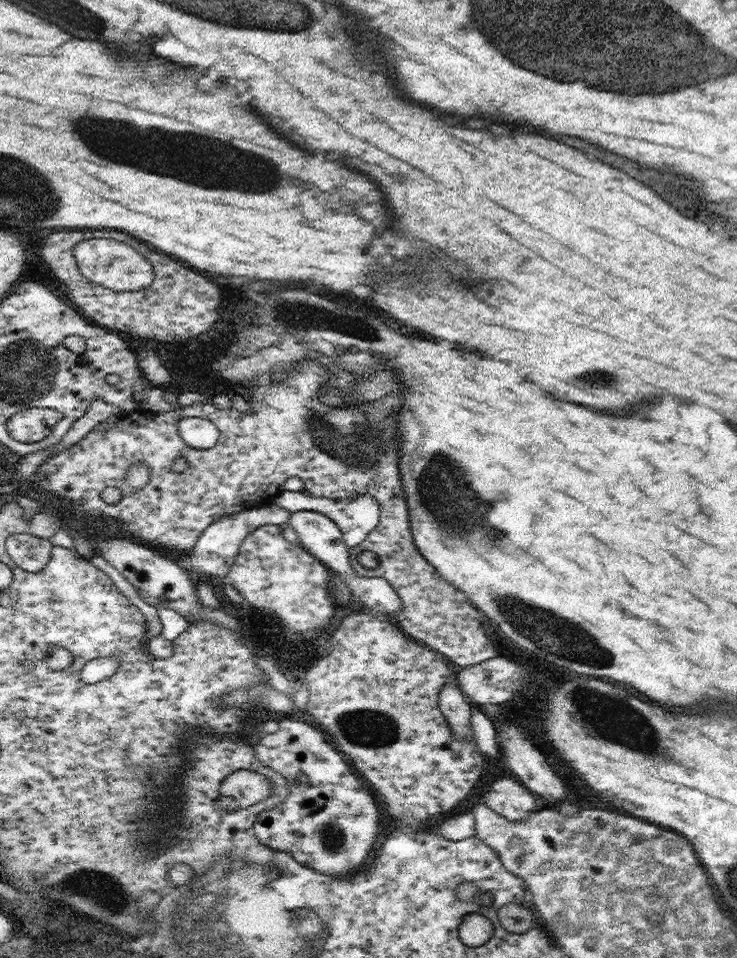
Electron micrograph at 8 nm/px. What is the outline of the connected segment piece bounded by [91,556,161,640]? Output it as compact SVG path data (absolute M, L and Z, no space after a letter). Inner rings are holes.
M93 556L91 562L97 564L97 568L101 568L101 570L115 582L115 586L117 586L121 592L125 592L125 594L143 610L143 614L147 616L147 638L151 640L151 638L155 638L155 636L161 636L159 608L153 606L153 604L149 604L149 602L137 592L137 588L135 588L121 572L119 572L109 560L105 560L105 556Z

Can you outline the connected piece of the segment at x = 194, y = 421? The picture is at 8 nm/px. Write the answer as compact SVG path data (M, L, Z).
M179 418L177 432L183 444L195 450L209 450L219 440L217 428L207 418Z

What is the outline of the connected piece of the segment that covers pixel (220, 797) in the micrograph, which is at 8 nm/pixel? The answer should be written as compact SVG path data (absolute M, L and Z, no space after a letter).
M237 770L229 774L221 788L217 790L217 808L219 810L245 810L253 804L263 802L271 796L271 780L263 774Z

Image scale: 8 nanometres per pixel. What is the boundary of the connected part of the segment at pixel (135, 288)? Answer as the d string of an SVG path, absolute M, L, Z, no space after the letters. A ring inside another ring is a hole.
M87 240L81 242L75 248L75 256L79 260L81 272L91 278L91 282L97 282L101 286L107 286L117 292L139 292L145 288L151 288L155 284L157 272L151 260L147 260L145 254L137 252L131 244L119 242L119 240Z

